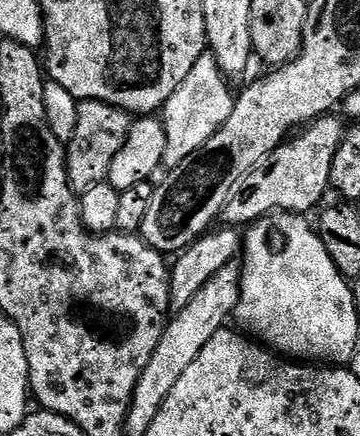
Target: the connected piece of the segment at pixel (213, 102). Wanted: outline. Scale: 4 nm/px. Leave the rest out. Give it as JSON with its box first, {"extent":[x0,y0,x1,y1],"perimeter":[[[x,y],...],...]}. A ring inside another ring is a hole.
{"extent":[162,54,236,170],"perimeter":[[[205,54],[194,62],[194,70],[186,74],[186,82],[170,94],[170,98],[162,109],[162,119],[166,130],[166,154],[163,167],[171,170],[186,162],[196,152],[201,152],[214,138],[216,131],[230,118],[236,108],[236,96],[230,85],[229,77],[218,66],[216,57]]]}

